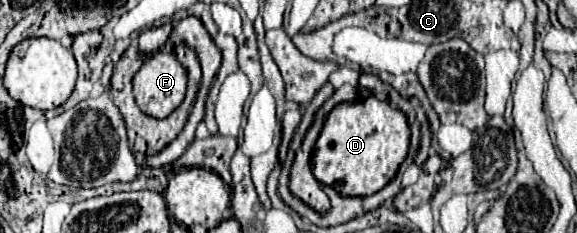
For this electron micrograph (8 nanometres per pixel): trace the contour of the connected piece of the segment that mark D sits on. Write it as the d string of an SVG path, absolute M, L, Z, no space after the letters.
M376 97L340 103L328 113L314 145L312 173L322 185L344 193L344 197L368 197L392 181L400 163L408 155L408 145L410 127L400 109L394 109Z

